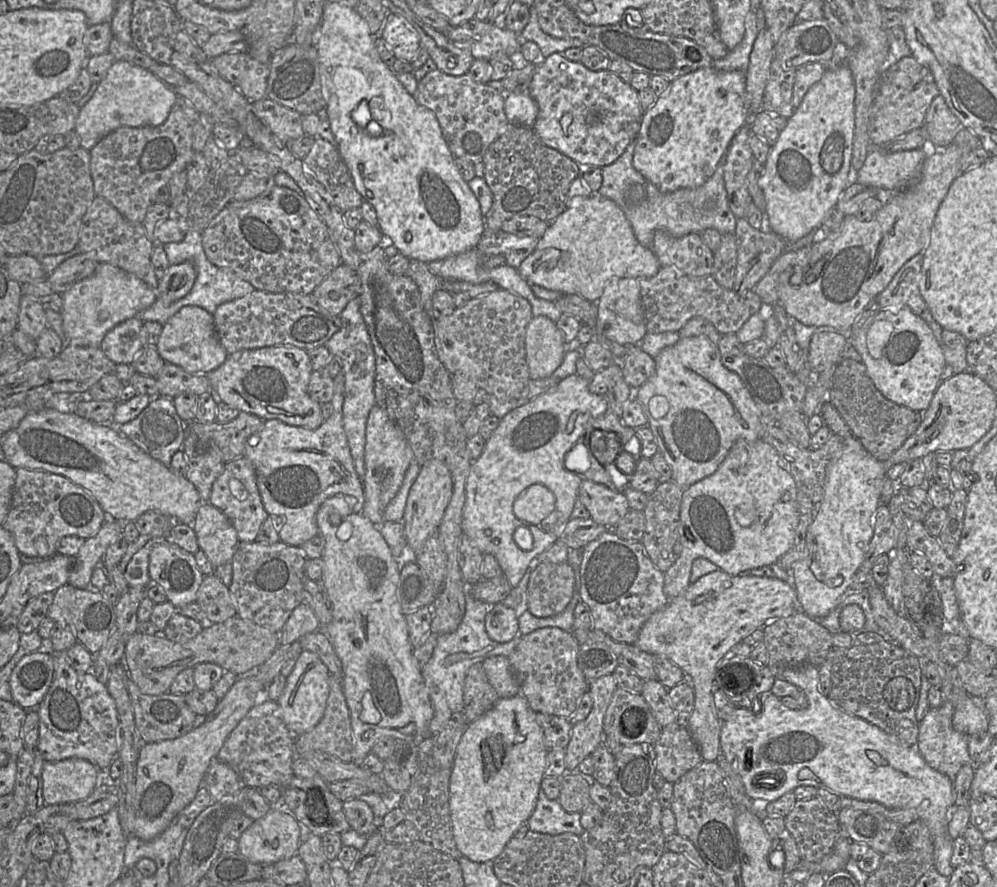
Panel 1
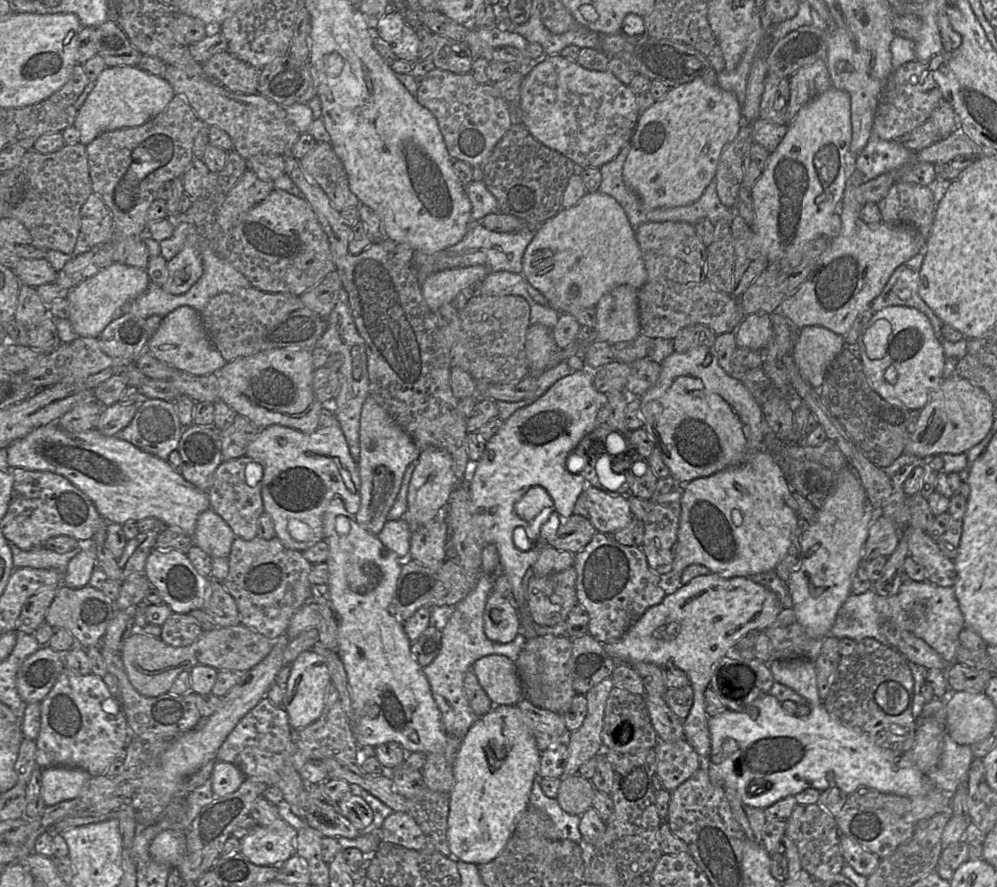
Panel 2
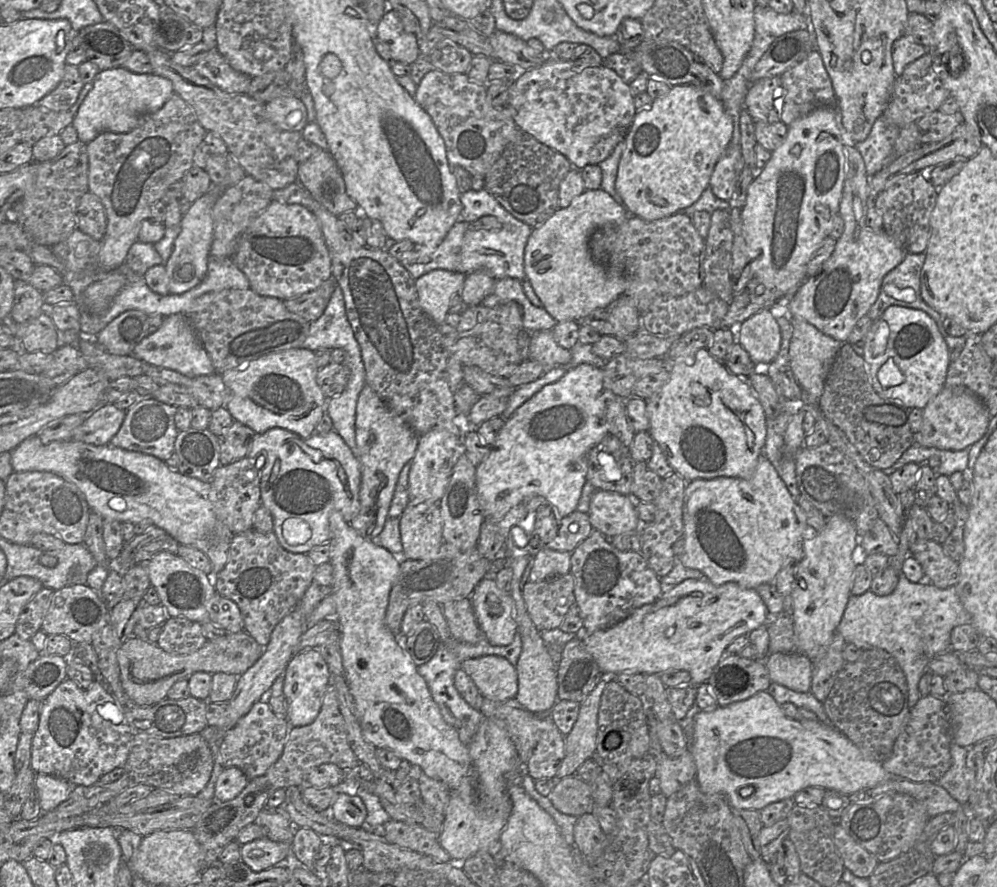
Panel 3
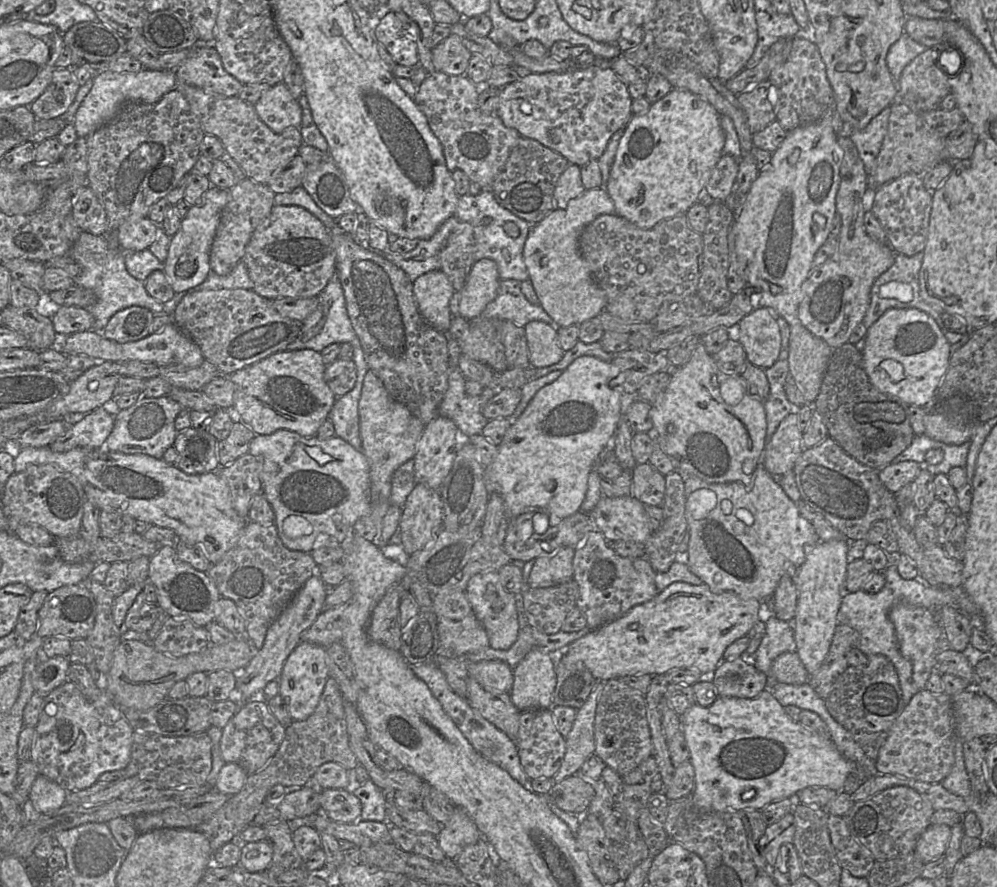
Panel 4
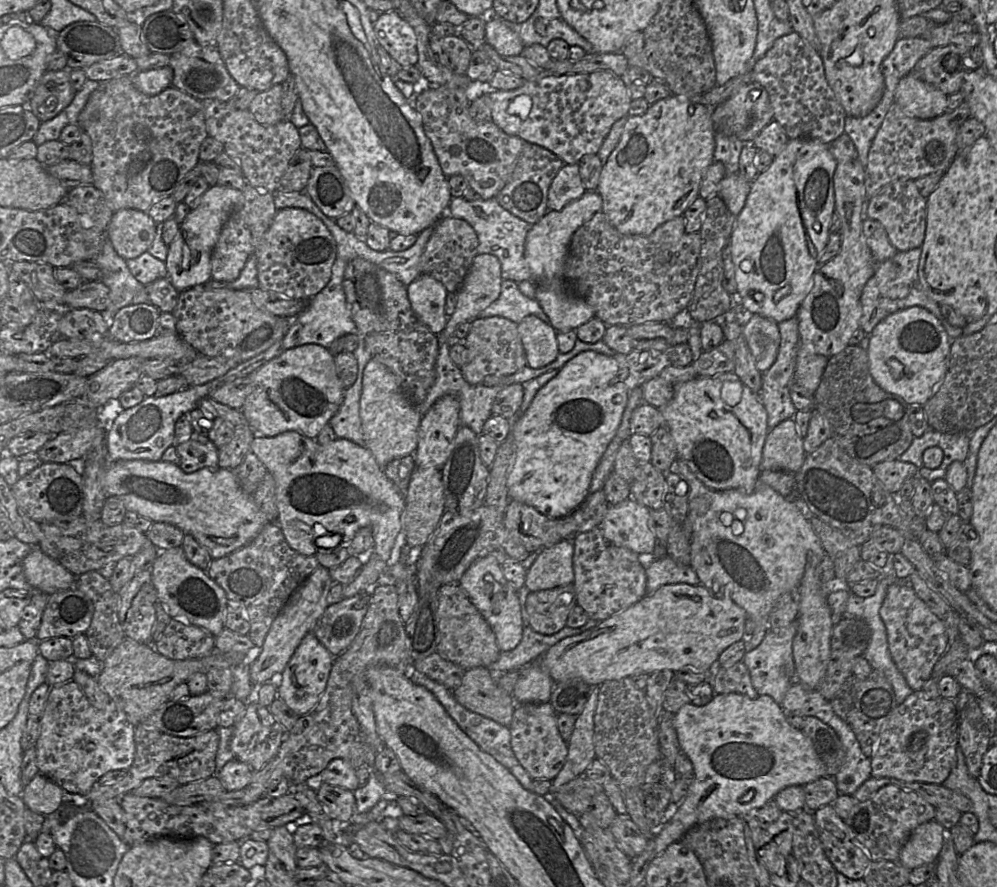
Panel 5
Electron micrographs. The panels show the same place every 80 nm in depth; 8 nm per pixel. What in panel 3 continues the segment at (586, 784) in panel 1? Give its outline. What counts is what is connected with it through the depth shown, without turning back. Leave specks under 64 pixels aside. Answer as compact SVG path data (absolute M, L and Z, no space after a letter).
M578 774L558 780L548 798L558 811L578 818L594 807L591 785Z

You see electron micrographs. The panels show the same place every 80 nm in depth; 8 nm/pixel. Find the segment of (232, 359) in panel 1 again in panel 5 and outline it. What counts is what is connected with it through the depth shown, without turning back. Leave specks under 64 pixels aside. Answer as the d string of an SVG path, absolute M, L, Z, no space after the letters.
M306 344L284 351L251 372L248 375L251 393L240 411L254 436L274 437L285 431L297 431L315 439L338 411L344 397L334 357L323 346Z

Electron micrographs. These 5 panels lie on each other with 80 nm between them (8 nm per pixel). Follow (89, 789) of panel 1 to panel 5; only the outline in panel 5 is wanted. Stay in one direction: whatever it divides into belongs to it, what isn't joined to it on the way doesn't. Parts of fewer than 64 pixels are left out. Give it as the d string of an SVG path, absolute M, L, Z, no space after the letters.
M40 773L24 785L21 794L26 808L45 817L61 808L67 797L59 785Z

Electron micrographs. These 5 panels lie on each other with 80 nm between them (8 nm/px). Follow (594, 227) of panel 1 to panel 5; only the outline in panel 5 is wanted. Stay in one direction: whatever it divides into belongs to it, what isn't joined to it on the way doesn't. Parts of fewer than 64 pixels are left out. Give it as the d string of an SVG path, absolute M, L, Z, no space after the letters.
M586 190L584 195L562 210L549 210L536 224L530 227L525 243L525 259L536 285L535 299L557 332L576 330L595 317L594 309L581 297L573 294L564 279L564 266L569 246L575 231L602 211L603 200L597 190Z

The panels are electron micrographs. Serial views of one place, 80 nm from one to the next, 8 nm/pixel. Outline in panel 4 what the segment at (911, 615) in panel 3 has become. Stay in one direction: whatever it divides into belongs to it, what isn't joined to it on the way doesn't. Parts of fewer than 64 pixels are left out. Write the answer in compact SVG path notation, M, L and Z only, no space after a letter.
M897 555L891 556L890 562L882 572L885 576L885 585L878 593L867 593L863 590L846 593L840 606L840 622L845 623L859 633L859 639L855 645L865 655L882 654L895 666L902 690L904 705L919 691L912 679L912 663L900 652L894 625L889 618L891 607L897 602L905 602L913 606L919 606L935 613L942 606L949 605L966 616L981 615L974 601L961 587L934 587L921 579L903 579L897 568Z

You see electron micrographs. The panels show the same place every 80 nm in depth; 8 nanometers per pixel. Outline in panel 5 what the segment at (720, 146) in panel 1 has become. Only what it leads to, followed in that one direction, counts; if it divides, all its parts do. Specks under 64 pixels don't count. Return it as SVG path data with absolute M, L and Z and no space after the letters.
M671 94L650 105L643 115L628 116L618 145L603 165L597 191L603 200L602 212L625 235L650 235L659 226L678 216L699 197L707 168L715 161L715 129L711 109L685 96Z

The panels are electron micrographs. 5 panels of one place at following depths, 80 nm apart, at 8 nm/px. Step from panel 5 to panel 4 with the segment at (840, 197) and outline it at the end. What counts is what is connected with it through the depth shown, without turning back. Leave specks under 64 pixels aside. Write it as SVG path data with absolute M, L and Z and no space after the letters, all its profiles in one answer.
M839 135L837 143L842 152L840 184L836 195L836 213L842 221L838 246L824 264L812 269L804 283L803 298L798 306L802 325L833 349L849 342L854 329L863 322L870 304L872 285L893 265L896 254L889 244L880 244L867 234L863 197L868 189L868 175L852 140Z

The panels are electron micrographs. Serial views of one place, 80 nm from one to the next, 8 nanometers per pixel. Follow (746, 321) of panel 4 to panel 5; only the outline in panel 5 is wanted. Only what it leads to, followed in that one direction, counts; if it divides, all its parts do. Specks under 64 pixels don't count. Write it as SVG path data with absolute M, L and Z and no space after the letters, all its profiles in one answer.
M758 314L747 315L743 335L757 369L764 373L775 362L780 345L778 323Z

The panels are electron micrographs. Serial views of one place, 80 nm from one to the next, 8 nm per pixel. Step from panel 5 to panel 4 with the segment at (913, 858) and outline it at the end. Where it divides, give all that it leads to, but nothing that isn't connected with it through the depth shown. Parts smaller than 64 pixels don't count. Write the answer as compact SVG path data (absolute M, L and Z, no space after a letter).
M930 824L920 835L915 845L914 853L923 864L927 864L944 855L948 847L951 828L944 824Z

